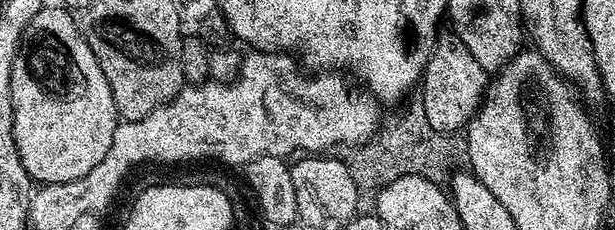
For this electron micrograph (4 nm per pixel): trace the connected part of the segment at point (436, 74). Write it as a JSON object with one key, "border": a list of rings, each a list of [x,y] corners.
{"border":[[[453,32],[439,33],[434,51],[426,62],[426,73],[420,79],[420,97],[432,127],[440,133],[461,131],[477,114],[478,107],[486,97],[487,85],[488,71],[476,64],[476,58],[472,52],[468,52],[464,40]]]}

